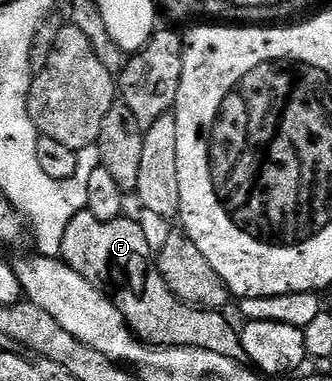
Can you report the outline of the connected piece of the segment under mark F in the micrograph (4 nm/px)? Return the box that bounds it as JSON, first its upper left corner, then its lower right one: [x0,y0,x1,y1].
[58,209,245,362]

